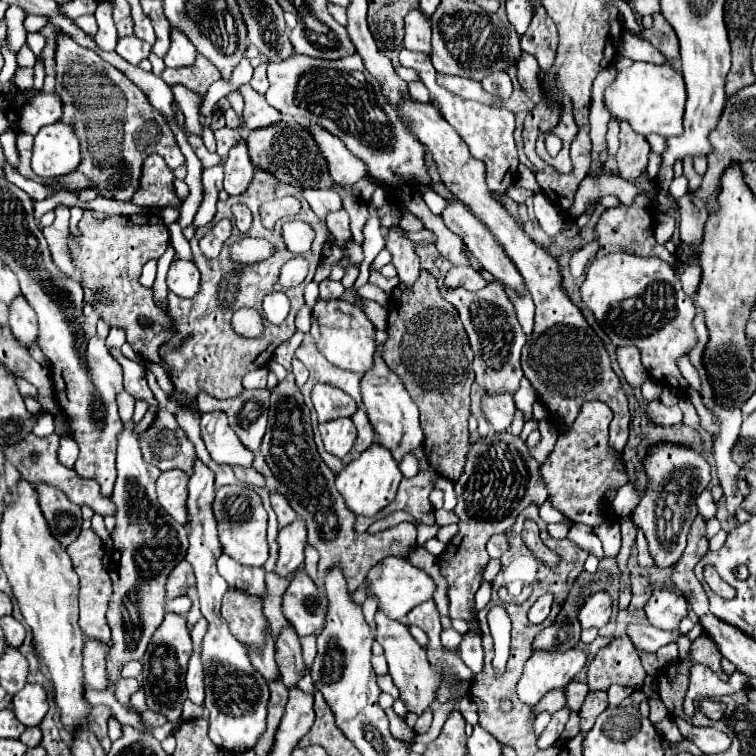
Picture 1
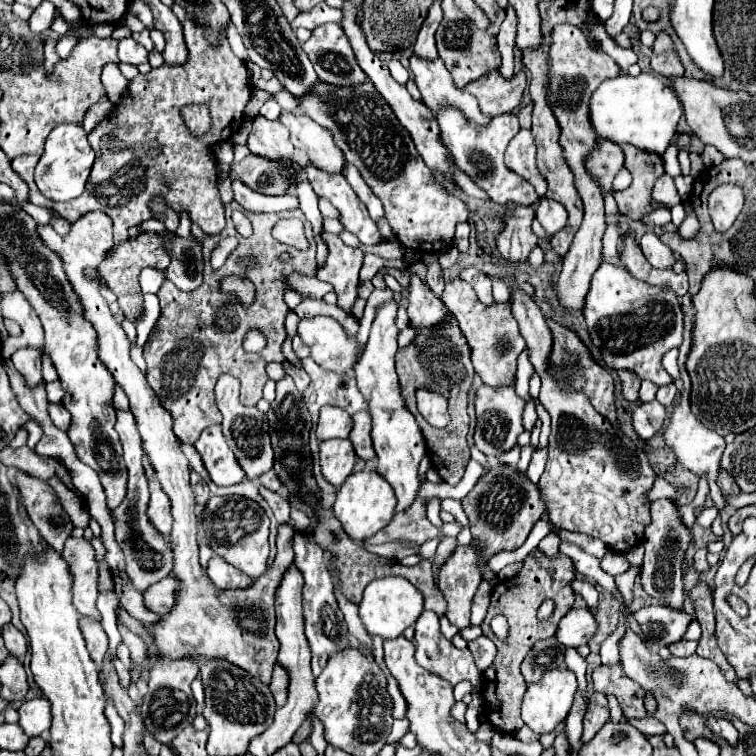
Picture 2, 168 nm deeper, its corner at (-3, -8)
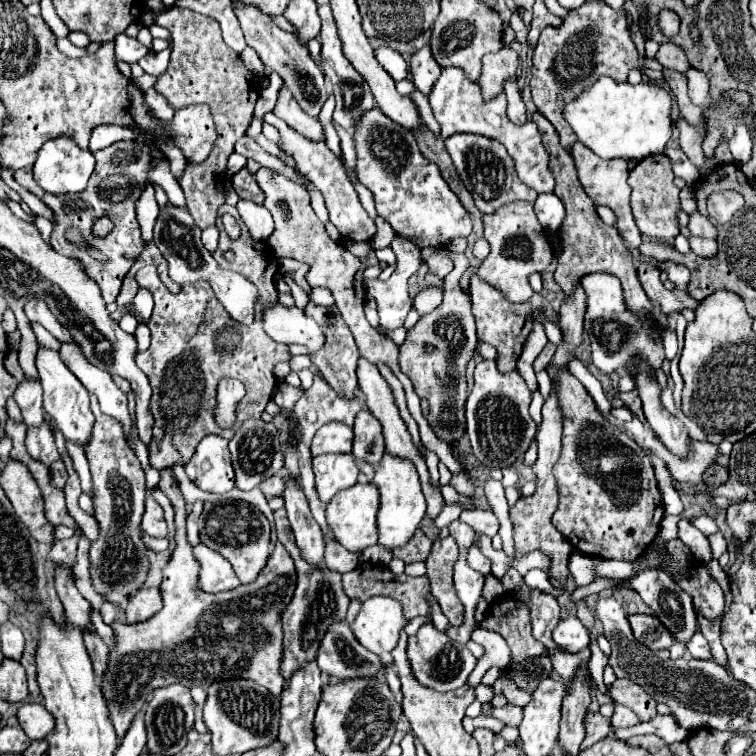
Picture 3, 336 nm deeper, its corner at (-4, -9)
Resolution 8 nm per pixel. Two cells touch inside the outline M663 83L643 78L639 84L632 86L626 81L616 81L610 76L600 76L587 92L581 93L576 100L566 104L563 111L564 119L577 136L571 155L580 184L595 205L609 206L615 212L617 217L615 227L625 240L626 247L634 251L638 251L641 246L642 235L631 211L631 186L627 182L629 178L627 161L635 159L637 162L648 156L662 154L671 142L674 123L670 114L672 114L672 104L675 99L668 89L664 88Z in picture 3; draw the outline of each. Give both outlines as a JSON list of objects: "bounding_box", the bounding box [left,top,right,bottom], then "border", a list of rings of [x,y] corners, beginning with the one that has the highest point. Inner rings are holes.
[{"bounding_box":[563,76,675,162],"border":[[[600,76],[587,92],[581,93],[580,96],[576,97],[576,100],[566,104],[563,111],[564,119],[566,119],[569,127],[572,127],[572,130],[576,133],[577,141],[584,144],[584,147],[587,147],[589,151],[595,152],[601,159],[624,159],[626,161],[629,159],[635,159],[635,162],[637,162],[648,156],[662,154],[672,139],[674,123],[670,114],[672,114],[672,104],[675,102],[675,99],[670,95],[668,89],[666,90],[666,88],[664,88],[663,83],[664,82],[658,81],[653,82],[648,78],[643,78],[639,84],[632,86],[632,84],[626,81],[616,81],[610,76]]]},{"bounding_box":[572,141,642,251],"border":[[[577,141],[572,146],[572,159],[577,171],[580,184],[584,187],[586,195],[592,199],[595,205],[609,206],[615,212],[617,221],[615,227],[625,240],[625,245],[631,250],[638,251],[641,246],[642,235],[636,226],[632,215],[630,197],[631,186],[628,185],[629,172],[627,161],[624,159],[601,159],[595,152],[589,151],[584,144]]]}]

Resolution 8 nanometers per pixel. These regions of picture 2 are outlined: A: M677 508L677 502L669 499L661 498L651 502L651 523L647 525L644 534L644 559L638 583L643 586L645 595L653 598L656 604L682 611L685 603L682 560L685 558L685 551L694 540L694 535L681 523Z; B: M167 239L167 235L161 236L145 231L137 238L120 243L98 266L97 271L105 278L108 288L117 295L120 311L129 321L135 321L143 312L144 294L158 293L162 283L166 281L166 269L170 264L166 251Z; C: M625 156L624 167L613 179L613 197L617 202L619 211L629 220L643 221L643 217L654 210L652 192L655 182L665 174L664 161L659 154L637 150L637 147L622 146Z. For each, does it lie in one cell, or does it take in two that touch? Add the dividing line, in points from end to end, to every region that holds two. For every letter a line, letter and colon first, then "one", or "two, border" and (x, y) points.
A: one
B: two, border (165, 270), (152, 265), (146, 266), (138, 274), (137, 278), (143, 294)
C: two, border (625, 165), (625, 168), (631, 175), (631, 181), (625, 188), (616, 190), (613, 193)

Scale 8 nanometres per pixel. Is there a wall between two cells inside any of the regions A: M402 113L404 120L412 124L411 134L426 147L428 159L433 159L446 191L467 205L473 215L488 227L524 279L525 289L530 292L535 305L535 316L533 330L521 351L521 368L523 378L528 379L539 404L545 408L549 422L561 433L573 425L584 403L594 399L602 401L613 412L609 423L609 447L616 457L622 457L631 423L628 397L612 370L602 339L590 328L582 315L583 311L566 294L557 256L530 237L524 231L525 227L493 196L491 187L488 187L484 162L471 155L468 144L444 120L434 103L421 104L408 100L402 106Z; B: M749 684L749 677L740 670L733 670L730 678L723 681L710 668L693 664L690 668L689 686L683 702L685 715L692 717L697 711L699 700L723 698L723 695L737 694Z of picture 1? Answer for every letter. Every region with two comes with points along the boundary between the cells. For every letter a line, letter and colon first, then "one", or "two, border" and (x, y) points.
A: one
B: one

